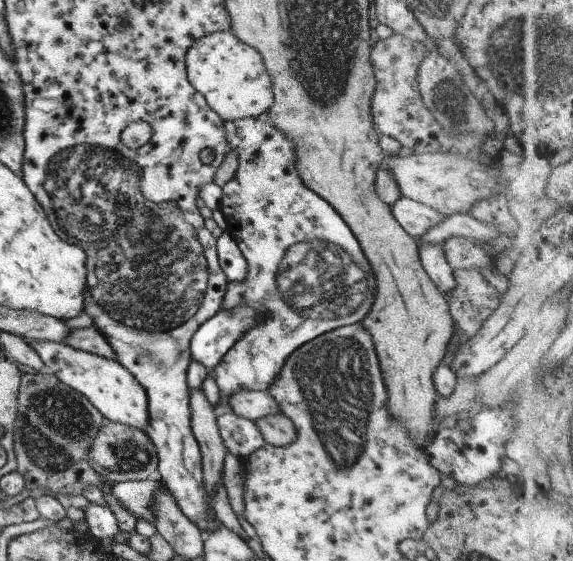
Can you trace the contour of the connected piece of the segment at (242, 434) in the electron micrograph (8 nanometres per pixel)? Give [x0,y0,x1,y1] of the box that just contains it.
[215,409,265,460]

